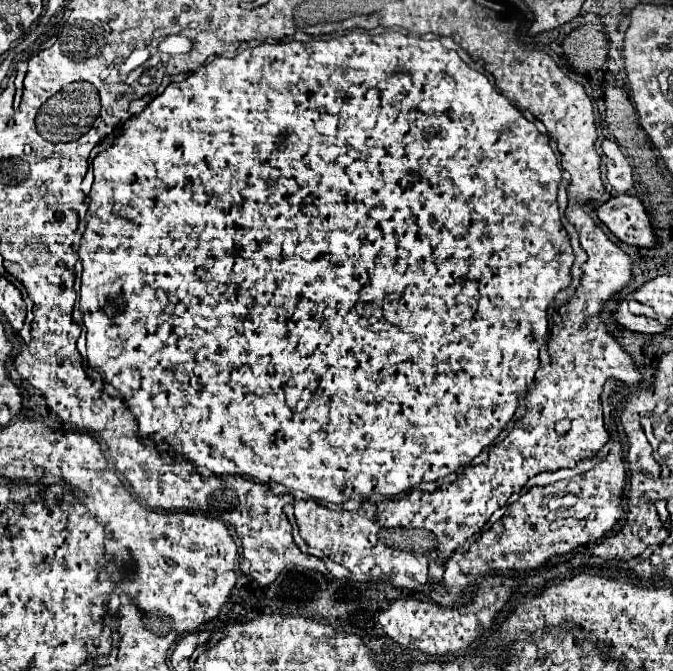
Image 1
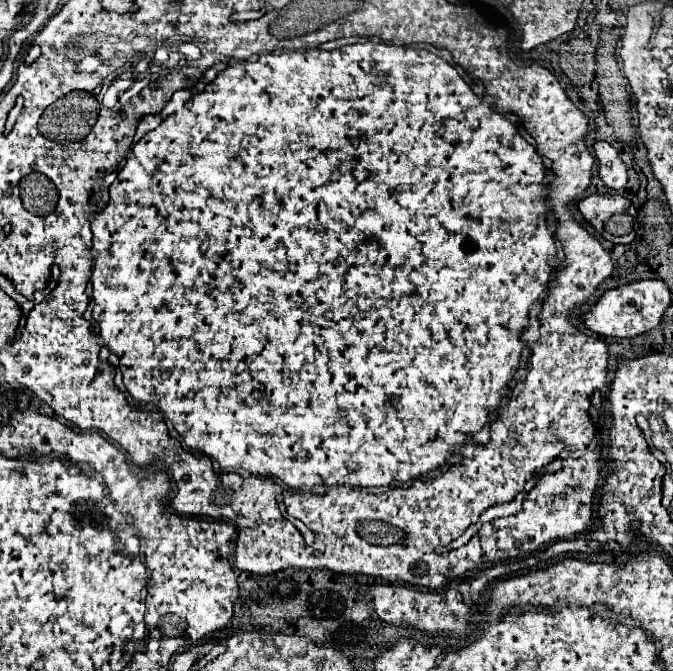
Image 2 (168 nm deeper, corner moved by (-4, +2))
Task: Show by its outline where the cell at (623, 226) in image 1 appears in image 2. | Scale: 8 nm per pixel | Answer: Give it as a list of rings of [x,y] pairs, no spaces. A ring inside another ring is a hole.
[[[592,194],[592,196],[586,196],[578,202],[578,210],[584,216],[584,220],[588,224],[592,224],[596,228],[596,232],[600,232],[606,240],[610,240],[614,244],[630,244],[634,240],[634,234],[612,236],[604,230],[604,220],[614,216],[614,214],[630,214],[630,216],[636,218],[636,214],[638,214],[636,208],[624,196],[618,196],[618,194]]]

